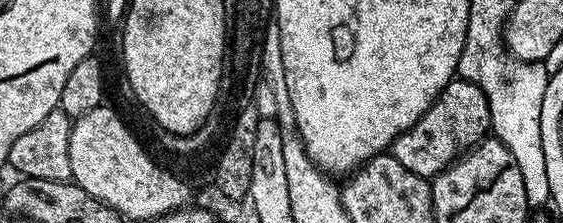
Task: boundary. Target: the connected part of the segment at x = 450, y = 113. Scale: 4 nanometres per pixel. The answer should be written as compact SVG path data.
M453 79L439 92L439 97L427 108L425 115L417 119L413 128L406 129L391 142L389 152L397 159L397 163L401 163L401 167L405 167L405 171L433 179L463 154L475 148L491 132L491 111L489 99L485 99L485 91L468 81Z

